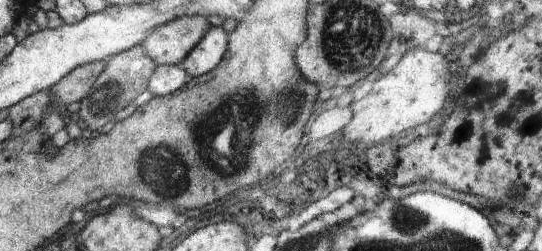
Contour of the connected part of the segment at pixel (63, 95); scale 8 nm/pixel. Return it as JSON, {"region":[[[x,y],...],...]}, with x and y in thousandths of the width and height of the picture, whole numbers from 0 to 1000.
{"region":[[[199,235],[140,267],[90,355],[92,390],[103,414],[118,410],[122,422],[149,402],[197,267],[197,243]]]}

